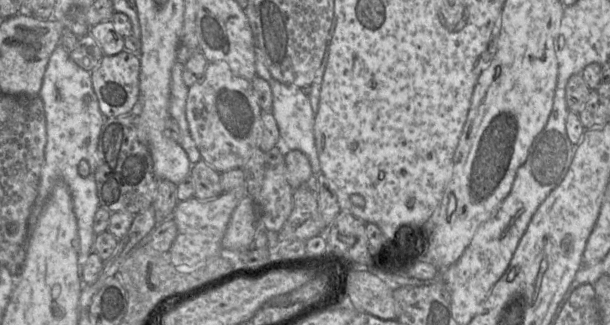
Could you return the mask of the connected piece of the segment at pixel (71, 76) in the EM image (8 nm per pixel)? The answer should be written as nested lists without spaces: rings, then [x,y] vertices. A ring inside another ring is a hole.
[[[59,44],[49,58],[39,97],[44,105],[47,140],[38,195],[28,219],[28,236],[31,236],[53,187],[58,182],[63,182],[72,198],[77,221],[78,265],[83,266],[92,253],[97,236],[93,231],[94,216],[99,208],[95,173],[98,167],[99,136],[106,117],[100,111],[91,72],[72,61],[69,53]],[[82,160],[89,163],[90,173],[87,177],[82,177],[78,173],[78,165]]]

